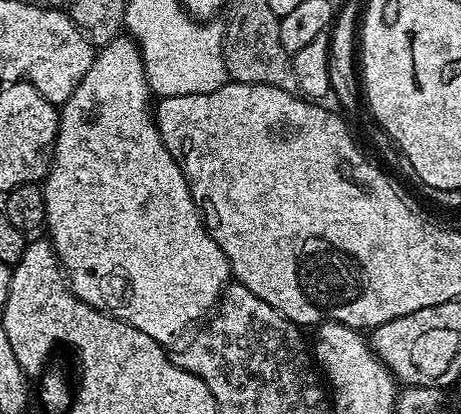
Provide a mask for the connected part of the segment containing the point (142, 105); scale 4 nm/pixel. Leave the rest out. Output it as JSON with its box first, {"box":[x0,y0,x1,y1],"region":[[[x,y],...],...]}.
{"box":[42,34,230,346],"region":[[[119,34],[95,53],[90,70],[86,70],[86,74],[74,85],[70,98],[59,109],[60,129],[56,135],[56,149],[52,151],[51,167],[42,184],[46,202],[44,222],[47,239],[56,251],[57,261],[64,269],[69,288],[78,299],[94,306],[99,312],[109,312],[110,315],[117,316],[119,320],[124,320],[130,326],[142,330],[142,334],[150,334],[154,342],[171,346],[191,324],[199,325],[220,303],[220,298],[230,283],[230,269],[226,254],[222,254],[222,250],[204,227],[202,213],[196,199],[192,197],[188,179],[180,169],[180,161],[170,154],[170,150],[166,150],[162,142],[160,131],[156,129],[154,104],[148,99],[150,93],[140,49],[127,35]]]}

